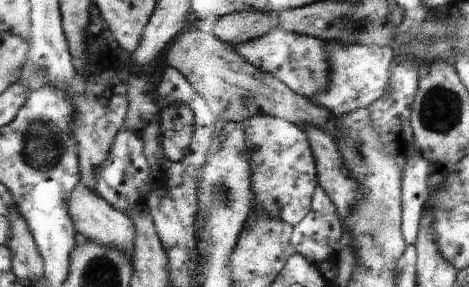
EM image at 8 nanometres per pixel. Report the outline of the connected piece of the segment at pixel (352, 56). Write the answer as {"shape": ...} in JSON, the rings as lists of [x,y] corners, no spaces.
{"shape":[[[328,42],[325,46],[326,56],[330,58],[330,82],[318,92],[312,102],[330,110],[335,117],[350,114],[358,108],[368,108],[374,100],[380,99],[387,92],[386,85],[392,76],[393,49],[384,46],[368,46],[367,44],[340,44]]]}

